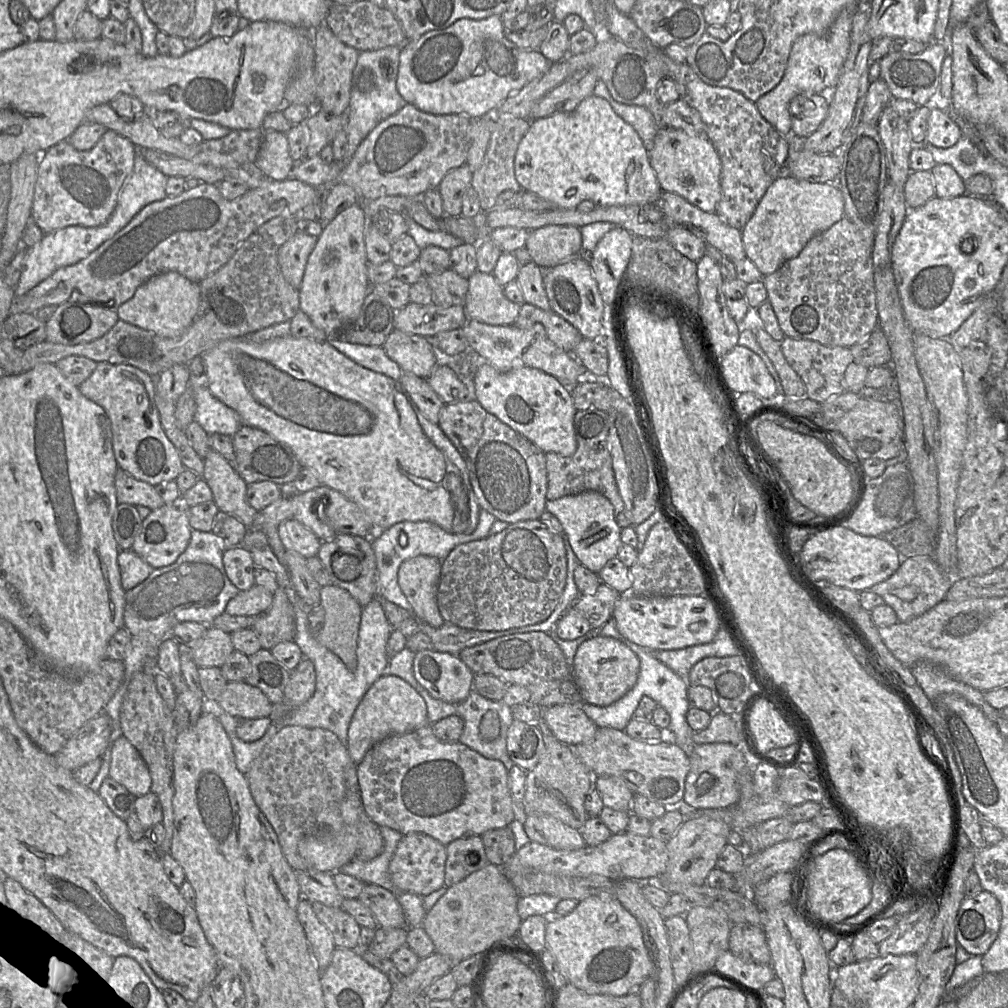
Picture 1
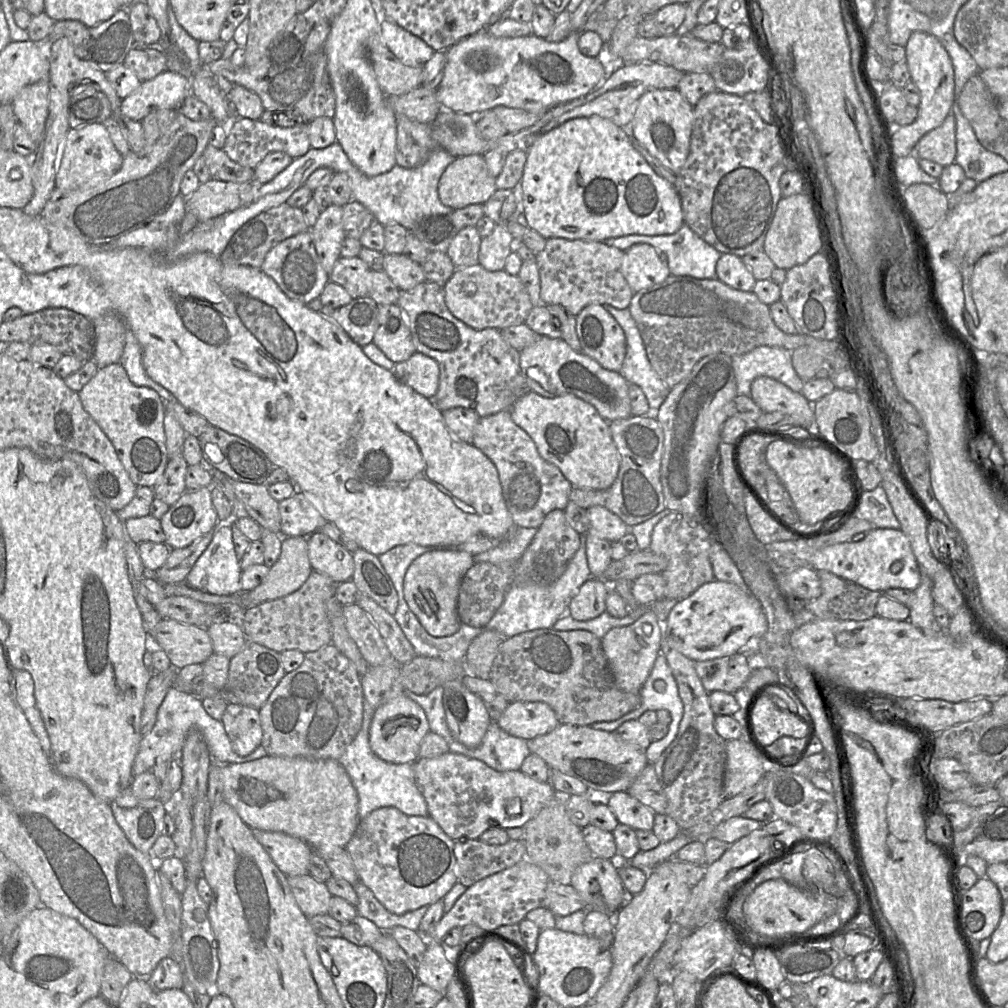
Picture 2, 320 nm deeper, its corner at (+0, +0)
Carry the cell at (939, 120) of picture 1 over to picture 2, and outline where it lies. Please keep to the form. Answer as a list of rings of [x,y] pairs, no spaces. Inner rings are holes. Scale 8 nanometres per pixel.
[[[950,113],[943,123],[926,133],[916,144],[914,154],[918,159],[933,161],[945,167],[955,163],[956,121]]]

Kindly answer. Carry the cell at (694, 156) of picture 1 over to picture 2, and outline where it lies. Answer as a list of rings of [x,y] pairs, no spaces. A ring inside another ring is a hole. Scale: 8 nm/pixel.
[[[654,89],[640,97],[628,129],[632,139],[675,173],[682,168],[689,154],[693,117],[693,106],[677,89]]]

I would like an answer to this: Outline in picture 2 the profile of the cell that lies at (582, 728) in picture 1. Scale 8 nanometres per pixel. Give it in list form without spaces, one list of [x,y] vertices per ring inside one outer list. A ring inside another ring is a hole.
[[[510,702],[496,722],[506,733],[527,741],[560,724],[553,709],[544,702]]]

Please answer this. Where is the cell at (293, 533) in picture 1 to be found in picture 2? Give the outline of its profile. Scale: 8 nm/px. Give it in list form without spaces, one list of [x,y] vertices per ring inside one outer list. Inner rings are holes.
[[[320,531],[307,537],[307,543],[313,571],[330,577],[337,584],[351,580],[354,573],[351,552]]]

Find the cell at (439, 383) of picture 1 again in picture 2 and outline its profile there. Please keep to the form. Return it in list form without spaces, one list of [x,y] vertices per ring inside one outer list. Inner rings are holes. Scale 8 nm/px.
[[[415,352],[409,359],[395,364],[396,378],[427,399],[433,399],[439,387],[440,369],[431,357]]]

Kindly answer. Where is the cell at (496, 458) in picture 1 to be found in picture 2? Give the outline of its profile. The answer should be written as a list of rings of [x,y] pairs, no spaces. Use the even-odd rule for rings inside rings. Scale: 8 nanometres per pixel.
[[[510,410],[481,417],[475,426],[472,445],[481,450],[496,466],[502,494],[515,527],[538,529],[546,515],[553,510],[565,510],[572,490],[571,483],[559,468],[541,457],[532,438],[511,418]]]

